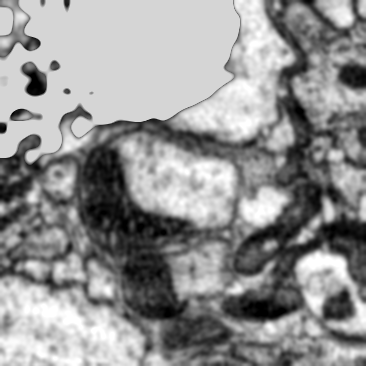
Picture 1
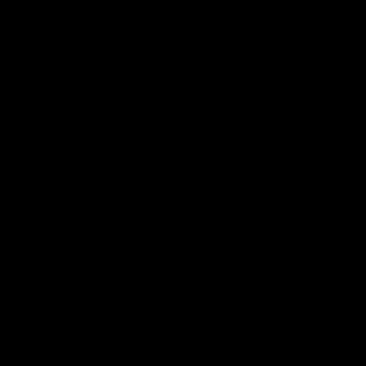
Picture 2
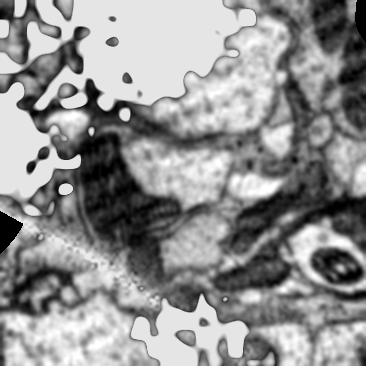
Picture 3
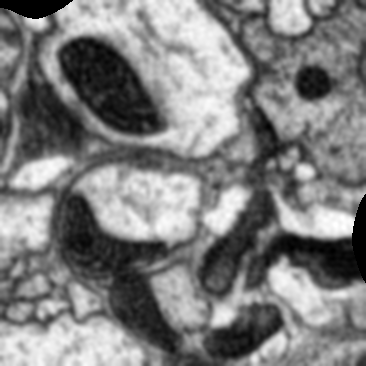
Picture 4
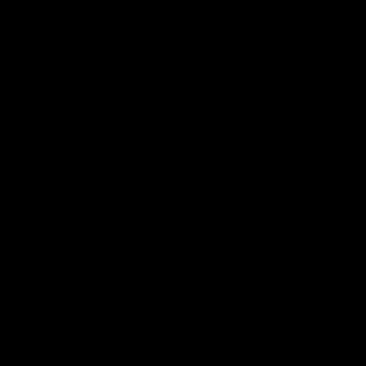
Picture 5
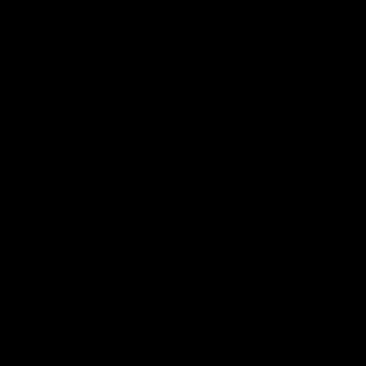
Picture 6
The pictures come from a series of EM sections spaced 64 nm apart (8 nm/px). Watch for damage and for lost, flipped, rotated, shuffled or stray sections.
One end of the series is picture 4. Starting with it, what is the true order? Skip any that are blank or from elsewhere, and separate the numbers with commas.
4, 1, 3

